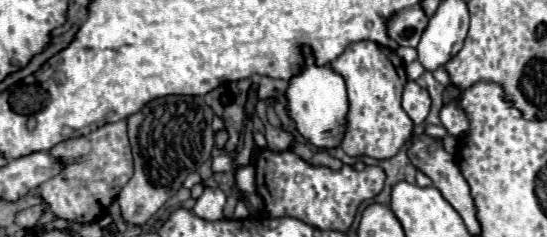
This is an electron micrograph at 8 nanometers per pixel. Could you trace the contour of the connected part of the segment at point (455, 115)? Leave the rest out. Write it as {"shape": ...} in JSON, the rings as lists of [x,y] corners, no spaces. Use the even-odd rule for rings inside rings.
{"shape":[[[458,100],[442,108],[440,120],[442,120],[442,126],[446,128],[448,136],[458,138],[458,136],[464,136],[468,130],[468,120],[466,120],[466,114],[458,108]]]}

